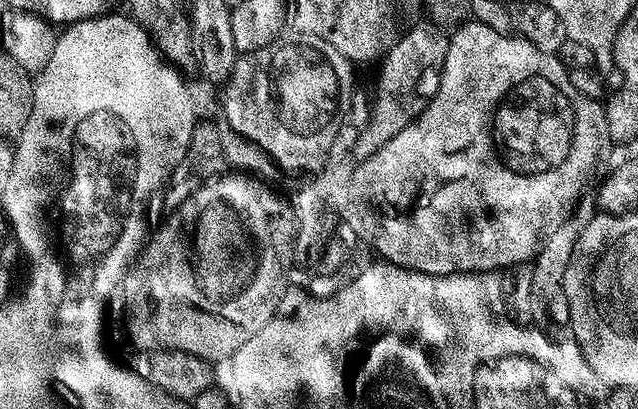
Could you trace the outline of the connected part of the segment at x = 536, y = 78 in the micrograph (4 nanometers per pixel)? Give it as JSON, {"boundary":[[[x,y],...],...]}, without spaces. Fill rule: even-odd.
{"boundary":[[[474,18],[462,25],[461,28],[453,29],[452,35],[449,37],[450,45],[448,46],[448,54],[444,58],[444,66],[440,74],[440,86],[436,90],[436,94],[428,102],[428,106],[420,113],[408,126],[404,126],[404,130],[400,130],[400,134],[396,134],[396,138],[384,142],[384,146],[380,146],[380,150],[376,150],[376,154],[372,154],[372,158],[357,161],[354,165],[354,173],[352,174],[352,182],[348,182],[348,198],[344,201],[346,208],[346,216],[344,212],[344,224],[347,224],[364,243],[370,248],[375,248],[379,252],[381,259],[388,264],[394,264],[397,268],[406,268],[411,272],[422,272],[428,276],[457,276],[465,272],[492,272],[497,273],[498,268],[513,269],[515,266],[525,265],[530,262],[534,255],[542,252],[544,242],[552,234],[556,234],[556,230],[560,230],[560,226],[564,226],[564,222],[574,212],[574,207],[578,205],[582,199],[586,188],[590,184],[590,179],[594,176],[594,171],[598,168],[598,163],[602,160],[602,151],[608,147],[608,139],[606,134],[605,110],[599,101],[589,100],[584,94],[580,94],[576,90],[576,86],[572,86],[570,81],[570,72],[563,66],[561,60],[553,52],[545,52],[536,46],[532,46],[532,42],[528,42],[522,36],[505,36],[496,30],[492,30],[492,26],[484,26],[481,19]]]}

